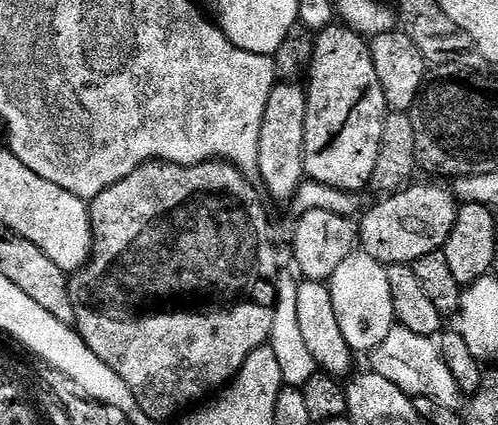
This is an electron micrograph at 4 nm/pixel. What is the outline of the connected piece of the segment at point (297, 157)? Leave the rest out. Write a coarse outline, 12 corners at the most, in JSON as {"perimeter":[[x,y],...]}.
{"perimeter":[[276,83],[257,177],[290,202],[305,181],[307,91]]}

